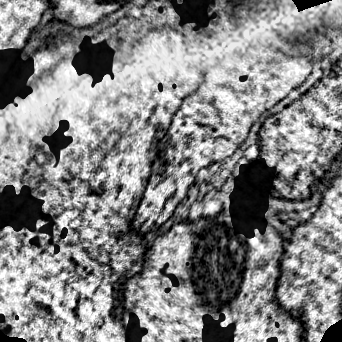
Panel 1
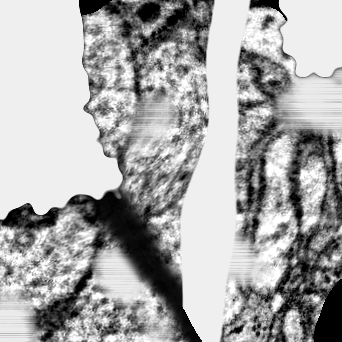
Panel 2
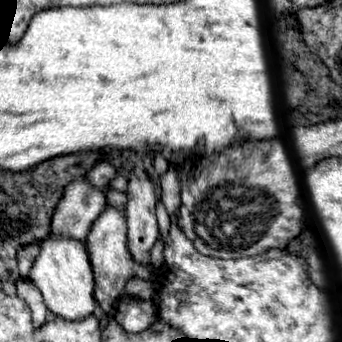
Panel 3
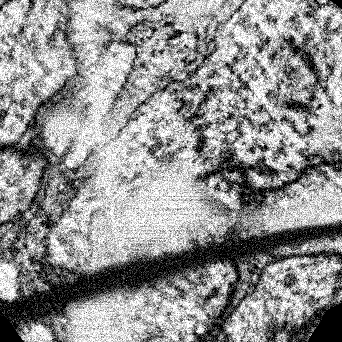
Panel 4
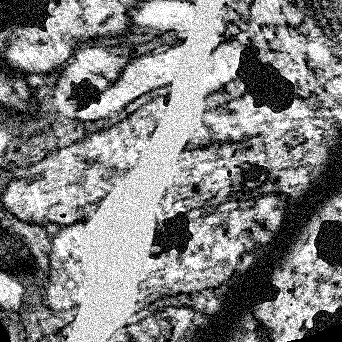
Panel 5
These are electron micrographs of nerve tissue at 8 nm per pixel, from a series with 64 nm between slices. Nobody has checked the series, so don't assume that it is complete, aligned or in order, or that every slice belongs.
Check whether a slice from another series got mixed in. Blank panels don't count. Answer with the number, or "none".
3

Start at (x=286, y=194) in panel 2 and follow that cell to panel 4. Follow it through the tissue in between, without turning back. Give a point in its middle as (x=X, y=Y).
(x=118, y=62)

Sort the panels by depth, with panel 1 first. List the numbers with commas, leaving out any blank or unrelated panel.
1, 4, 5, 2

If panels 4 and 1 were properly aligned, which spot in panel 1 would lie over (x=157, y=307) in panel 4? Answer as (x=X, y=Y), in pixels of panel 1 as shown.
(x=302, y=115)

